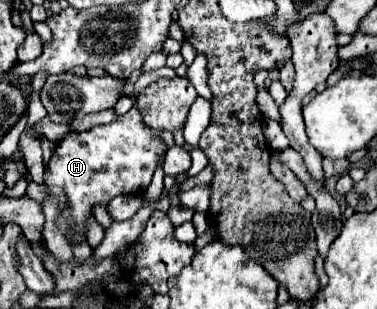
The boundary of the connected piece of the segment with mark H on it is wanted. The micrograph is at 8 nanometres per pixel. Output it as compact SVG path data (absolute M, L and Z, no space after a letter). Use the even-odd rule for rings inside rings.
M130 109L126 115L118 117L110 125L100 125L82 133L70 131L54 149L50 167L44 175L44 187L28 183L26 195L44 201L46 193L52 193L60 201L58 225L66 231L64 219L72 217L78 225L80 235L86 239L86 221L92 217L94 205L108 205L116 195L132 193L142 195L152 181L152 175L158 167L158 157L166 151L166 143L152 131L146 129L142 115L136 109ZM66 201L72 203L72 209L66 209Z

